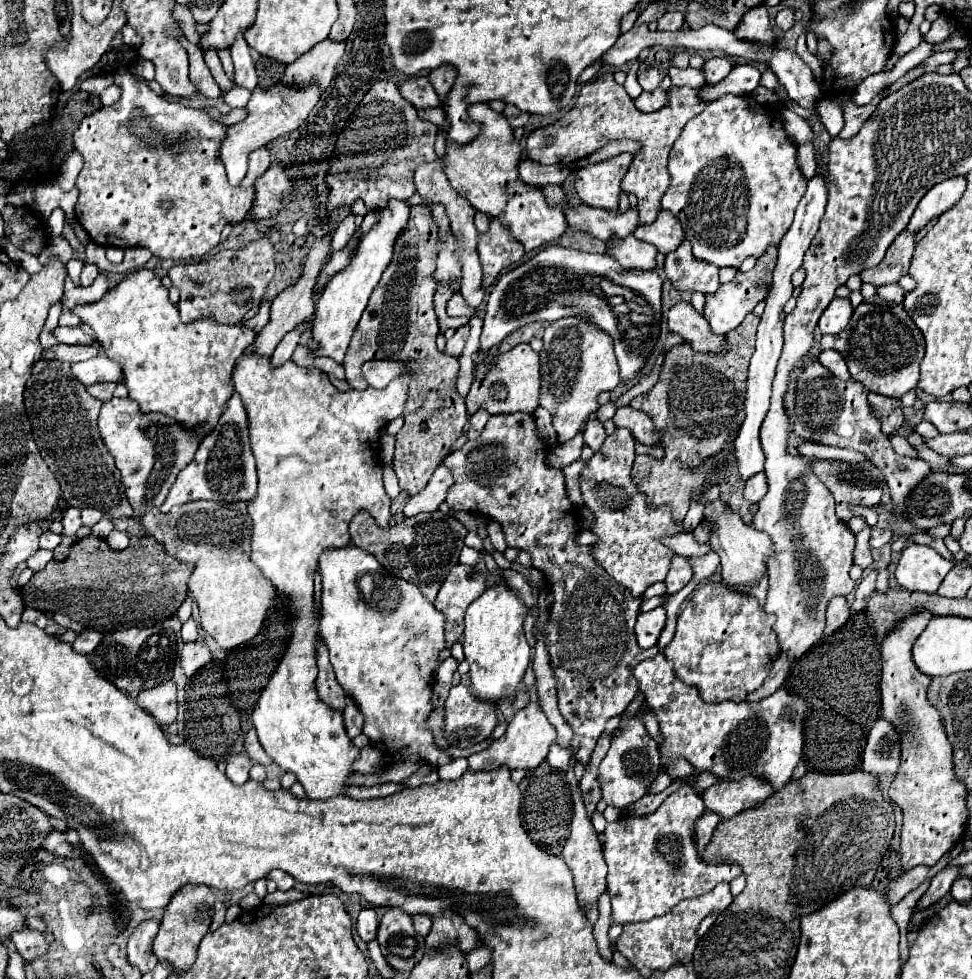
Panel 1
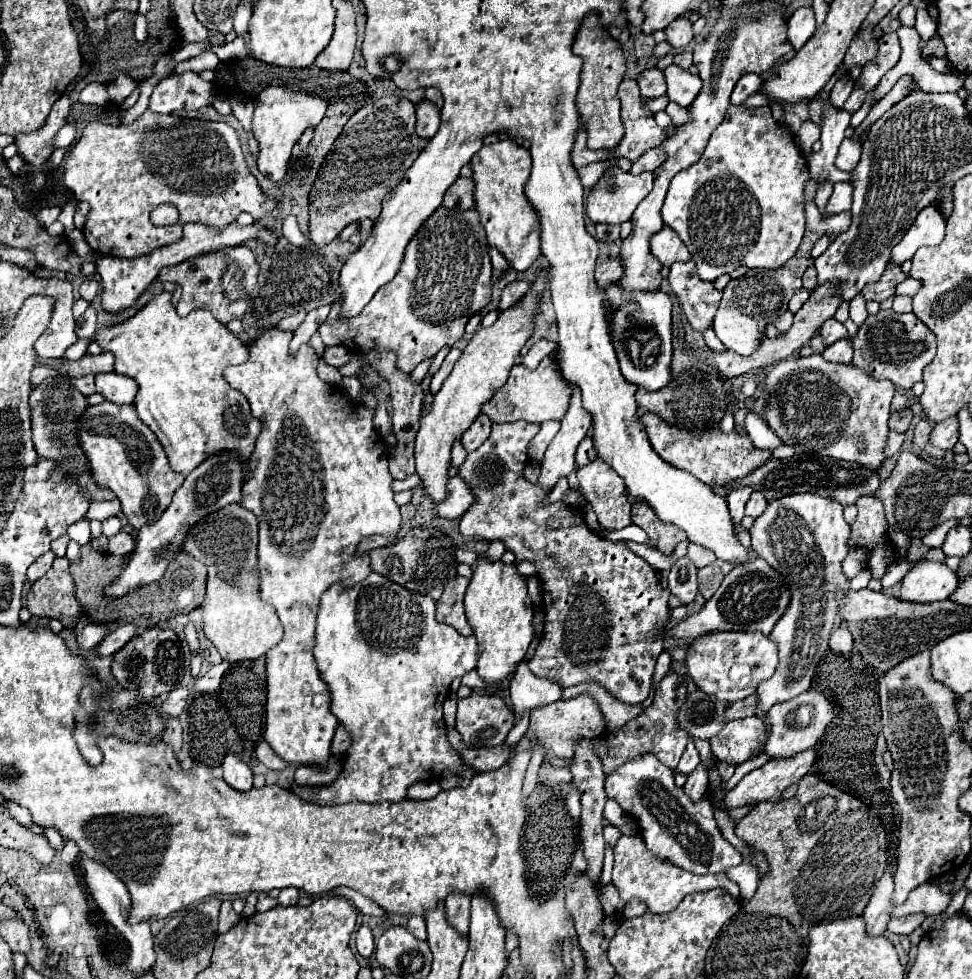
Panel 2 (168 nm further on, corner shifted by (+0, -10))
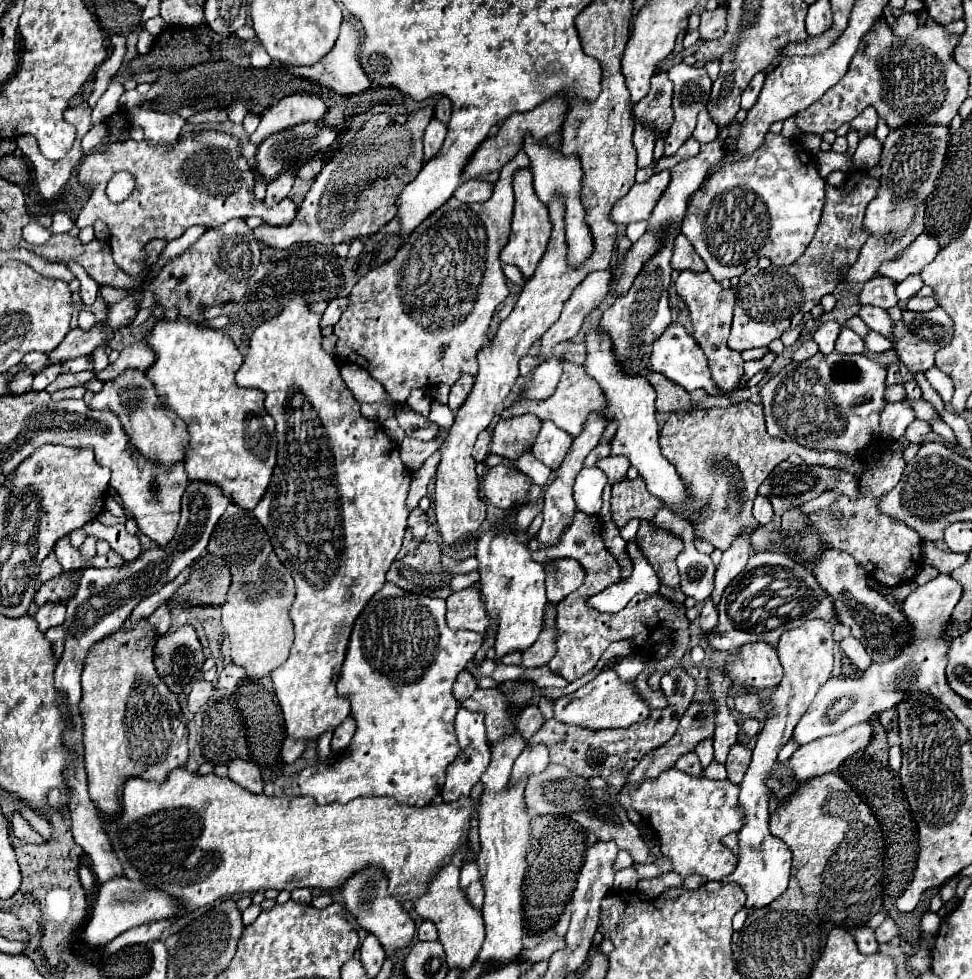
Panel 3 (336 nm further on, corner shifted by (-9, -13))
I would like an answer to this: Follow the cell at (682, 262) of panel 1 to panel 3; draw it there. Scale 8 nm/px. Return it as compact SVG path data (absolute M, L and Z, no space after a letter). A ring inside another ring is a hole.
M693 270L681 272L681 276L675 282L675 288L677 288L679 296L685 300L685 304L689 306L689 314L691 314L691 322L693 322L693 338L697 340L697 344L701 346L701 350L705 352L705 356L709 360L709 370L713 374L715 384L723 390L735 388L739 378L743 376L743 360L741 360L739 352L729 350L729 346L727 346L729 326L731 326L731 318L733 318L735 292L721 288L721 284L717 284L709 272L693 272Z

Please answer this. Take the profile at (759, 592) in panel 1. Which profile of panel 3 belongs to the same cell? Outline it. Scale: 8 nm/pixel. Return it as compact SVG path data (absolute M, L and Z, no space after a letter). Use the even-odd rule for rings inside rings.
M765 550L751 554L745 570L729 582L721 596L721 616L717 630L705 634L709 648L713 650L737 650L749 642L767 642L777 648L779 636L795 626L801 626L811 618L835 618L829 596L821 590L813 574L791 560L785 552Z

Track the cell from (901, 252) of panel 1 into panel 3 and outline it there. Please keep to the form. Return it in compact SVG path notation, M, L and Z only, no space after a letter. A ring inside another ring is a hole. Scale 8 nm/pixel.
M875 276L871 278L871 282L867 282L861 290L861 304L873 304L873 306L879 306L879 308L891 308L891 306L897 306L899 298L895 294L895 288L897 284L895 282L889 282L889 278L881 278L881 276Z

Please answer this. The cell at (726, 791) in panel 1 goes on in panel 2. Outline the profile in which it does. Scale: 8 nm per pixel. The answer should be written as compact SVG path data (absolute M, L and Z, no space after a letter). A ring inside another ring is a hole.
M812 747L812 749L806 749L806 751L800 751L792 757L782 757L782 759L770 759L766 765L762 765L760 769L748 773L734 789L730 789L726 793L726 807L728 809L734 809L734 807L742 807L742 805L756 805L760 801L778 801L782 799L782 791L796 783L800 777L804 777L810 767L816 763L818 759L818 749Z

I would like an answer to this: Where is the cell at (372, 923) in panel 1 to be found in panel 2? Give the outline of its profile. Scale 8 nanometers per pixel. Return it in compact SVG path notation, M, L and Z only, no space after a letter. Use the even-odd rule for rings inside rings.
M362 925L356 933L356 949L362 957L370 957L374 953L374 937L372 937L372 931L368 925Z

